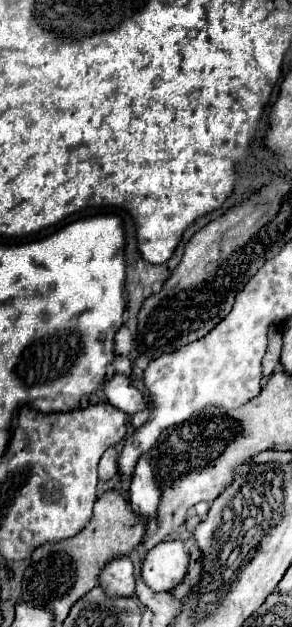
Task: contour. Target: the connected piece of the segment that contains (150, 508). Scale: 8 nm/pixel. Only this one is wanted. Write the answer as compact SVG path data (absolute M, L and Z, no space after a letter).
M145 456L137 462L135 474L131 478L129 496L131 496L131 508L139 518L143 518L145 522L151 522L157 518L161 490L155 484L153 470Z

